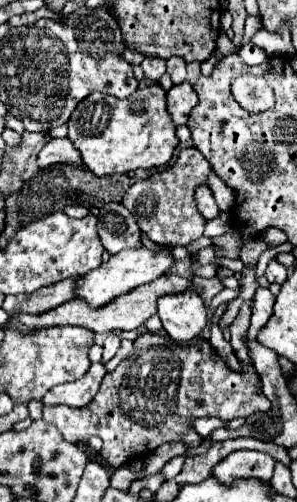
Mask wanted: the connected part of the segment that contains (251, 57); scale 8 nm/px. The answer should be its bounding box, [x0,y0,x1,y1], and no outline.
[238,42,266,66]

